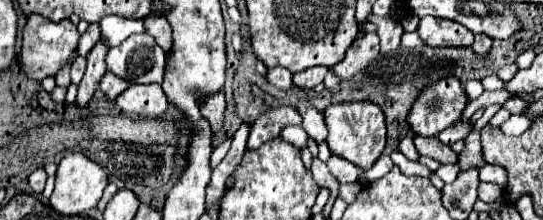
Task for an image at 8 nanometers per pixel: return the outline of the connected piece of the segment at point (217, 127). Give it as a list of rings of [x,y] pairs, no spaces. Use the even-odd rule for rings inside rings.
[[[218,92],[218,94],[210,96],[210,100],[206,100],[204,106],[202,106],[202,116],[208,118],[214,134],[218,134],[224,126],[224,112],[226,112],[224,92]]]

